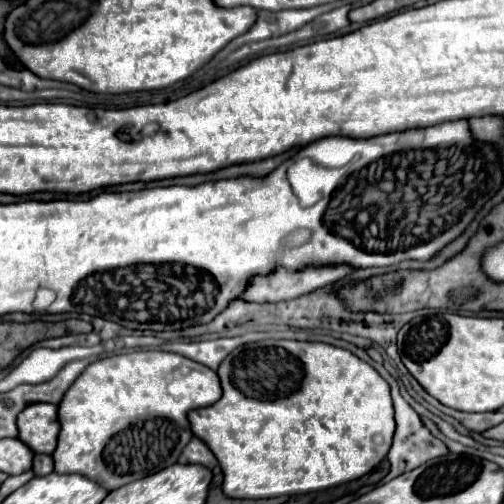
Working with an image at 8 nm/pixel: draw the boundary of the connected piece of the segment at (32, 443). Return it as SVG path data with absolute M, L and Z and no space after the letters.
M33 403L17 417L19 439L35 453L53 453L59 435L57 405Z

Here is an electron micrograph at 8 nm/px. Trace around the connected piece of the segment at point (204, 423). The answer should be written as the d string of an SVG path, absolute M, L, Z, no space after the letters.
M261 339L247 343L243 347L237 347L223 359L223 363L217 369L217 375L221 379L223 387L223 397L203 409L195 409L189 413L189 423L191 431L195 437L203 439L207 447L213 451L217 457L221 471L223 471L223 493L233 499L269 499L269 497L279 497L279 495L297 495L297 493L311 493L311 491L323 491L329 487L337 487L343 483L349 483L353 479L363 477L371 469L375 469L381 459L387 455L395 431L395 421L393 421L393 401L389 395L389 385L387 381L365 361L349 353L347 349L333 347L327 343L309 343L309 341L289 341L289 339Z

